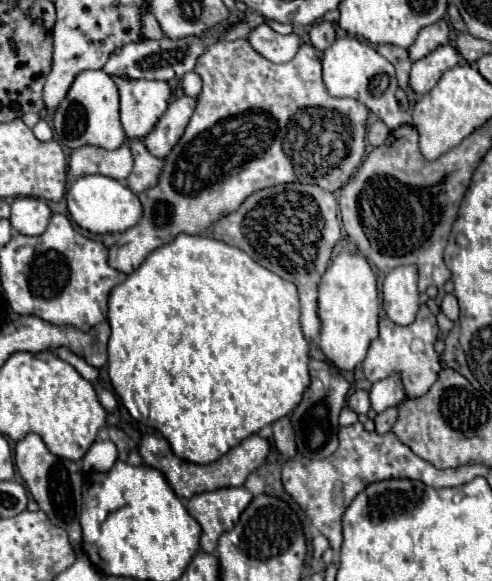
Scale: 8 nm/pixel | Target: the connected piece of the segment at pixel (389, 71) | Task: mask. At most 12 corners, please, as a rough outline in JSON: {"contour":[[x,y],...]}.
{"contour":[[358,38],[324,50],[332,96],[360,100],[390,130],[412,124],[394,66]]}

